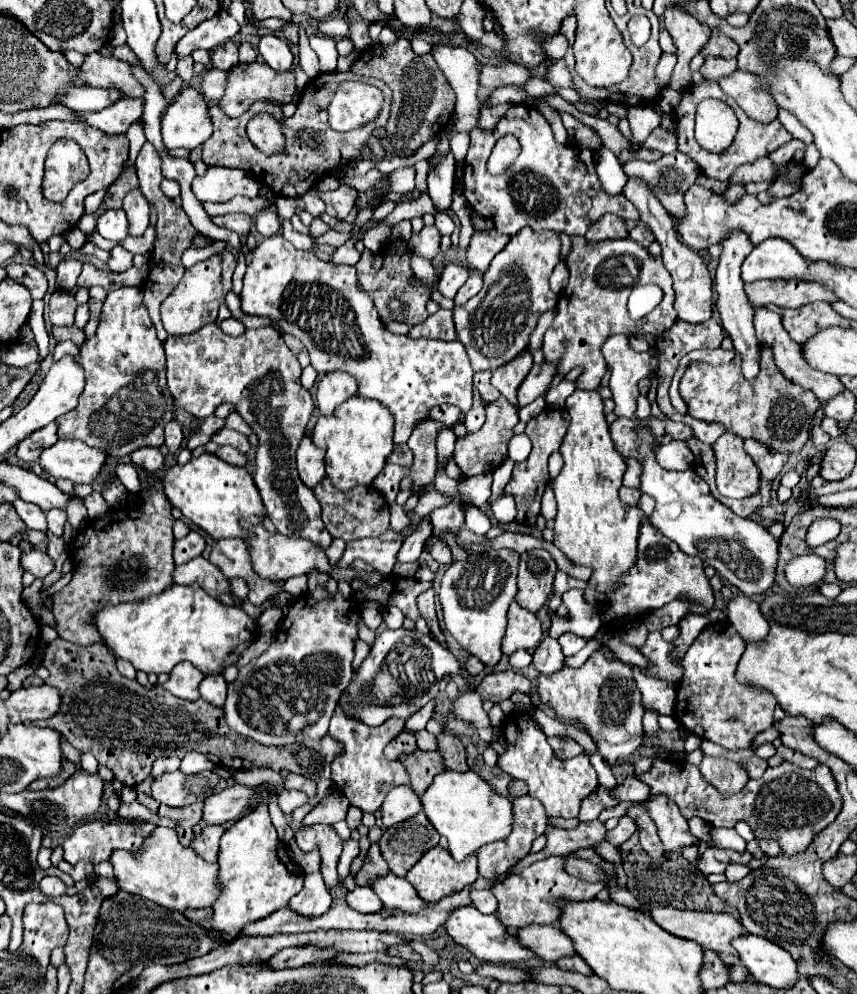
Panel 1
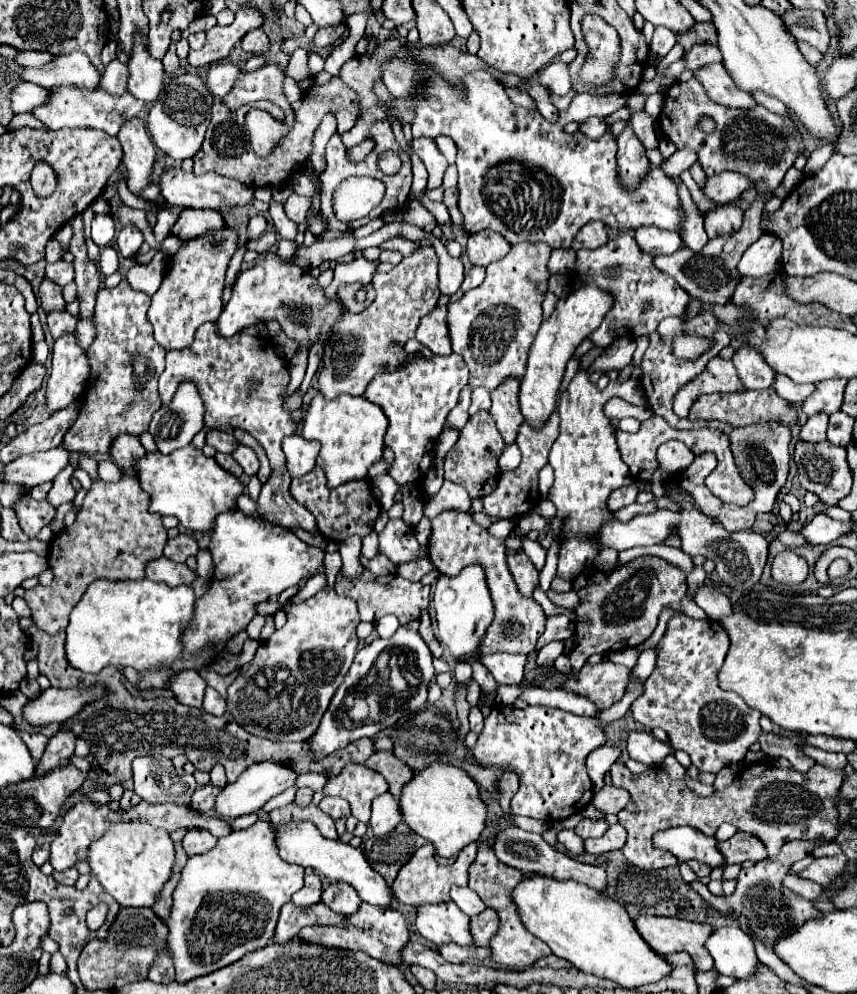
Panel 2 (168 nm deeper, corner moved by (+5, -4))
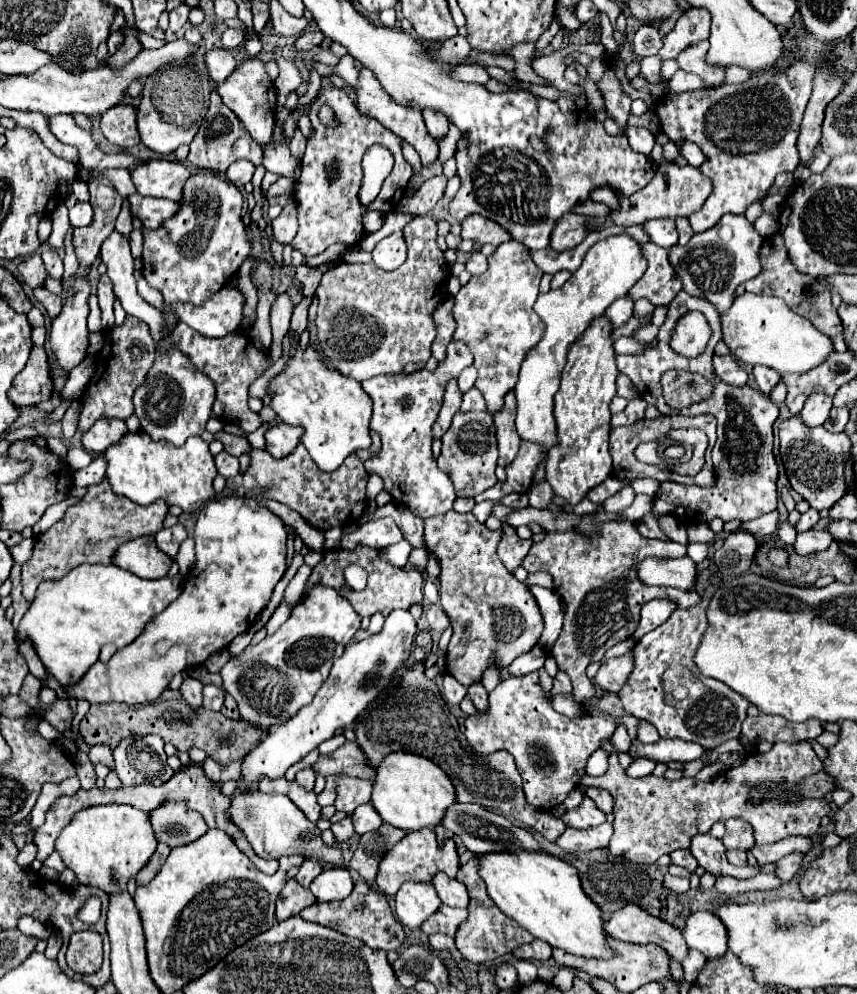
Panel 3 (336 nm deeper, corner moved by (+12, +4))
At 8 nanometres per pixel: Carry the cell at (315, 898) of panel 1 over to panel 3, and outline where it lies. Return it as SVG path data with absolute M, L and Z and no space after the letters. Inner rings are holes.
M304 860L304 864L300 866L300 870L298 870L298 874L296 874L296 880L304 886L304 888L308 888L310 886L310 882L318 876L322 872L322 864L318 862L318 860Z

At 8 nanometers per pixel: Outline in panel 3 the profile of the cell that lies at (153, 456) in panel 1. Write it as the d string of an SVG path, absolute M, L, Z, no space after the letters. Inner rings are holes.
M96 420L96 424L82 434L82 446L92 454L102 454L108 446L116 444L126 430L124 420Z

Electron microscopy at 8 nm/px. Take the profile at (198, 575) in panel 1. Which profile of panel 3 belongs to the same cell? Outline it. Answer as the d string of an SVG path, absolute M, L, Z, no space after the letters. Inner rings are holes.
M142 536L122 544L112 564L134 572L140 578L164 578L172 566L172 558L158 550L154 536Z

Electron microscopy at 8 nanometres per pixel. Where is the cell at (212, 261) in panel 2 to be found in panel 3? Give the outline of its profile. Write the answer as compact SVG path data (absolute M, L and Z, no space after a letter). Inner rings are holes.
M196 172L184 184L184 196L172 220L156 230L142 230L144 236L144 278L150 286L158 288L168 304L190 302L202 304L226 286L240 270L242 262L250 256L250 238L242 222L242 194L224 182L222 176L212 172Z

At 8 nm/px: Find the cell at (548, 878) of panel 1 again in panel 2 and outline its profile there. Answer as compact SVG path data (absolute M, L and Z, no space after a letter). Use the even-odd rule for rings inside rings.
M487 908L485 912L471 918L471 934L477 946L489 946L491 936L499 930L499 916L495 916L493 908Z

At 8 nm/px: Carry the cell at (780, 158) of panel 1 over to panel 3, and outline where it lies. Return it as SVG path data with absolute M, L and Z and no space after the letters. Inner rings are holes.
M724 214L722 220L716 226L718 236L720 236L720 248L724 252L714 252L714 236L712 236L712 228L700 234L694 234L690 238L688 244L684 246L672 246L668 252L668 258L672 262L672 266L676 268L676 272L680 274L682 282L684 282L684 290L692 296L702 296L706 300L710 300L718 312L726 312L728 306L734 300L734 292L736 288L758 276L762 272L760 268L760 246L762 246L762 236L754 230L754 226L744 218L744 216L736 216L736 214Z

